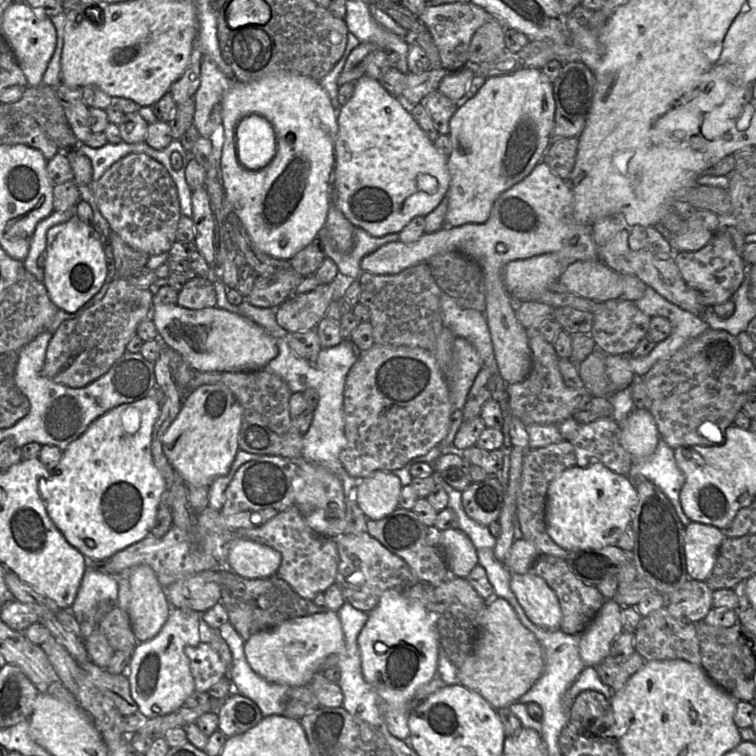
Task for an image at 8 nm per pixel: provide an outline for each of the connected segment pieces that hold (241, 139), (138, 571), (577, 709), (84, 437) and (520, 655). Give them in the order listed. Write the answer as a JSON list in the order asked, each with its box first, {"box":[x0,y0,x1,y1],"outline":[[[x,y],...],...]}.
[{"box":[236,114,277,170],"outline":[[[257,114],[242,118],[236,127],[236,149],[240,164],[247,169],[257,170],[269,164],[277,150],[270,122]]]},{"box":[129,564,170,642],"outline":[[[145,564],[129,571],[129,617],[138,642],[154,638],[170,615],[170,604],[153,569]]]},{"box":[569,690,617,739],"outline":[[[585,690],[575,698],[569,711],[569,723],[577,729],[578,735],[617,739],[610,699],[598,691]]]},{"box":[45,393,166,562],"outline":[[[150,393],[135,402],[125,403],[114,407],[93,421],[90,426],[63,451],[63,455],[56,467],[50,472],[45,486],[46,511],[55,526],[60,530],[65,539],[79,550],[89,561],[104,562],[115,553],[139,542],[151,534],[159,504],[164,500],[166,482],[160,471],[155,466],[151,453],[152,431],[154,423],[160,414],[160,407]]]},{"box":[457,597,545,708],"outline":[[[500,597],[487,601],[479,621],[477,637],[469,655],[457,669],[459,683],[479,693],[493,708],[509,708],[523,696],[541,677],[545,668],[544,652],[535,635],[519,620],[510,603]]]}]

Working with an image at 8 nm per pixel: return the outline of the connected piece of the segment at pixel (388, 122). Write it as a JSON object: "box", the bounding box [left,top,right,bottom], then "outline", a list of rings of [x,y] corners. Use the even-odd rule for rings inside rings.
{"box":[333,75,451,237],"outline":[[[363,75],[355,82],[351,99],[337,111],[333,199],[355,227],[375,237],[399,233],[414,217],[425,217],[441,203],[451,182],[447,157],[438,152],[401,99],[393,96],[378,80]]]}

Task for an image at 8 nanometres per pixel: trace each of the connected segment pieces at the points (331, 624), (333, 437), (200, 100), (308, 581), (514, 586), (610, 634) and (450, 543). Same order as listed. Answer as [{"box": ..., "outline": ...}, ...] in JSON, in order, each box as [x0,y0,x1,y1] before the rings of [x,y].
[{"box":[244,611,345,687],"outline":[[[327,611],[284,621],[279,626],[252,635],[244,644],[246,660],[268,682],[289,687],[307,686],[319,672],[324,659],[345,653],[345,640],[336,612]]]},{"box":[264,338,362,499],"outline":[[[275,338],[275,340],[279,350],[278,355],[264,369],[278,375],[292,393],[302,393],[311,388],[318,394],[318,404],[313,412],[311,425],[302,437],[302,457],[297,460],[306,461],[332,472],[341,480],[346,499],[353,499],[361,479],[356,479],[347,473],[339,460],[339,454],[347,445],[343,407],[345,382],[362,351],[354,342],[342,341],[339,345],[322,348],[315,356],[301,358],[287,345],[284,338]]]},{"box":[193,56,236,138],"outline":[[[203,56],[201,61],[200,85],[194,95],[195,113],[193,124],[196,126],[200,136],[210,138],[214,132],[211,120],[211,112],[215,105],[220,104],[224,94],[235,84],[236,80],[227,78],[208,57]]]},{"box":[236,506,339,601],"outline":[[[296,506],[277,514],[265,523],[236,531],[237,537],[264,544],[281,554],[277,577],[285,580],[302,598],[312,601],[336,582],[339,564],[337,539],[319,534],[311,529]]]},{"box":[510,571,562,630],"outline":[[[533,571],[512,574],[510,588],[534,624],[549,630],[559,629],[562,619],[559,600],[543,578]]]},{"box":[579,600,623,668],"outline":[[[607,600],[597,612],[588,627],[580,634],[579,654],[586,666],[596,668],[609,655],[614,640],[623,632],[622,607],[613,600]]]},{"box":[439,529,478,578],"outline":[[[461,529],[441,531],[439,547],[450,576],[466,578],[478,564],[477,548]]]}]

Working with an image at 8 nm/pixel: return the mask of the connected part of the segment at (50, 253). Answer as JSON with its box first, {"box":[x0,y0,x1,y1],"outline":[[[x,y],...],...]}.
{"box":[43,214,108,313],"outline":[[[75,214],[68,221],[52,226],[47,231],[46,248],[44,252],[43,284],[48,297],[60,310],[68,313],[78,311],[101,289],[108,272],[106,256],[97,232],[91,223],[82,221]]]}

